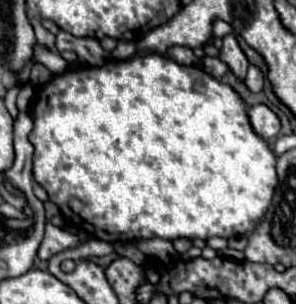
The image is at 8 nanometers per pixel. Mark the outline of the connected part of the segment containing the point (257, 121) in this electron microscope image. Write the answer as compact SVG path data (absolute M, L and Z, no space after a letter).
M258 104L258 106L252 106L248 108L248 118L250 118L250 124L254 128L254 132L264 138L264 140L270 140L278 134L280 130L280 120L276 118L276 114L264 106L264 104Z

